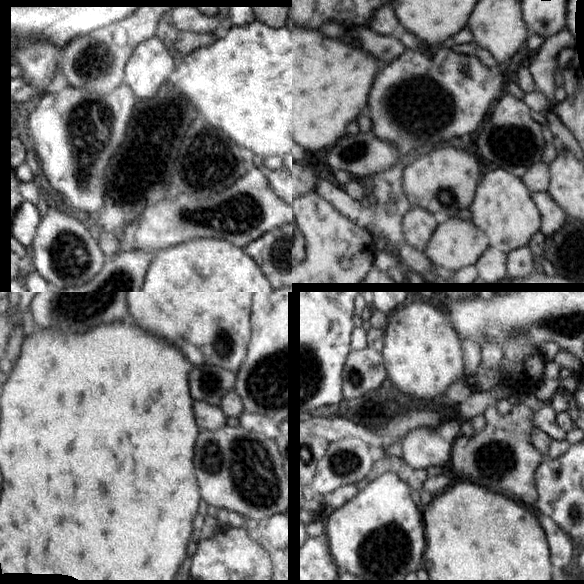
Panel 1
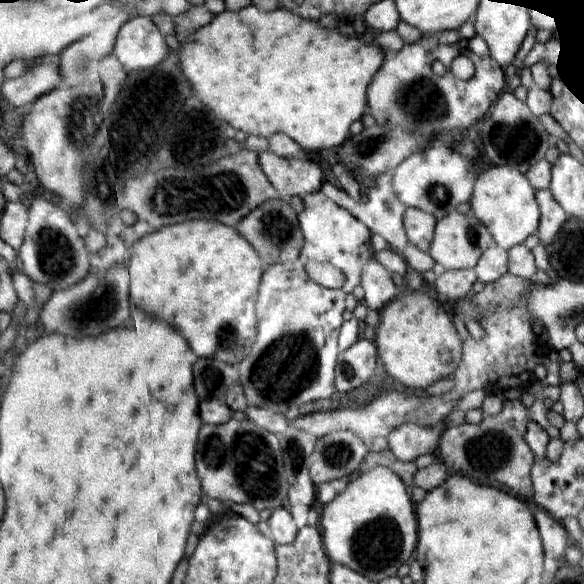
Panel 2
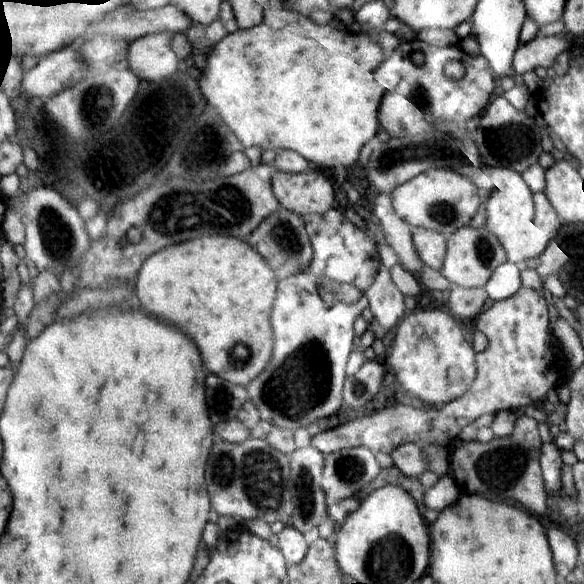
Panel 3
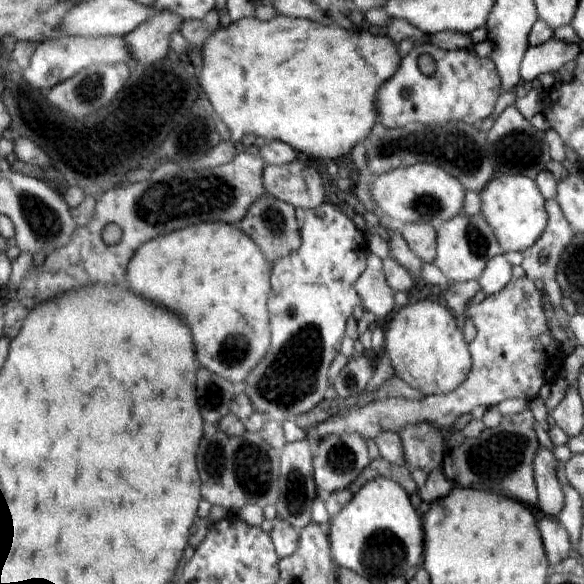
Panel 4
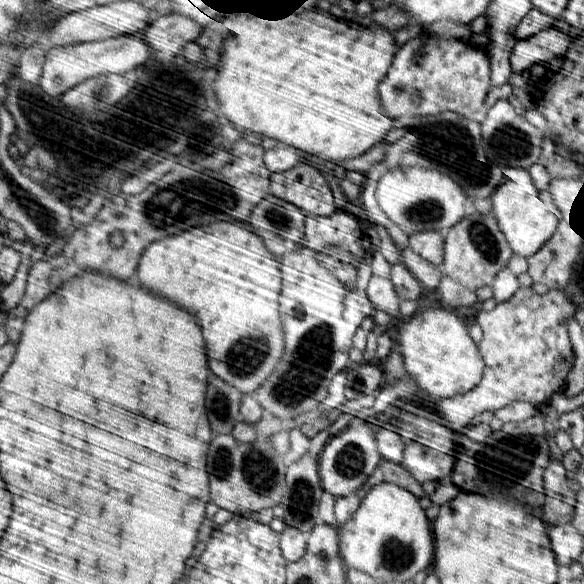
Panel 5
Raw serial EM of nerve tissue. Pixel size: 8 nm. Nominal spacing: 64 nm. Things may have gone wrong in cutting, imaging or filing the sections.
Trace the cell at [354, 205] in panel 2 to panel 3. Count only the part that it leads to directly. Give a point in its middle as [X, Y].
[399, 237]

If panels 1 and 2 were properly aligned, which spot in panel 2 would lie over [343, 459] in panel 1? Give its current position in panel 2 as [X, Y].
[335, 452]

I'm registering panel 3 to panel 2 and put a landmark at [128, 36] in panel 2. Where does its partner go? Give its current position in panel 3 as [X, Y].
[138, 55]

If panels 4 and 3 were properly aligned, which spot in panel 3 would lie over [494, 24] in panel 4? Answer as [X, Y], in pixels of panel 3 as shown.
[485, 16]

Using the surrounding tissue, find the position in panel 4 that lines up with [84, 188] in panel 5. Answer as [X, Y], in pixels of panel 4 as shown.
[76, 182]

